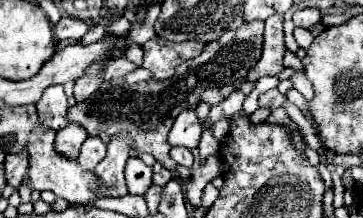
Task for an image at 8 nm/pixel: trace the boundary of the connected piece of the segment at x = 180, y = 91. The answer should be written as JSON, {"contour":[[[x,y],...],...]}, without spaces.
{"contour":[[[244,22],[238,30],[224,32],[222,38],[208,44],[198,58],[182,62],[176,68],[176,74],[166,82],[148,80],[134,86],[128,86],[126,80],[102,82],[100,90],[88,102],[76,104],[68,110],[68,122],[84,126],[88,136],[100,136],[102,132],[108,136],[116,136],[120,132],[128,132],[134,150],[148,152],[164,168],[176,170],[176,162],[170,158],[170,144],[166,140],[176,116],[190,104],[198,104],[206,88],[220,88],[246,76],[246,72],[260,60],[262,46],[264,22]]]}

